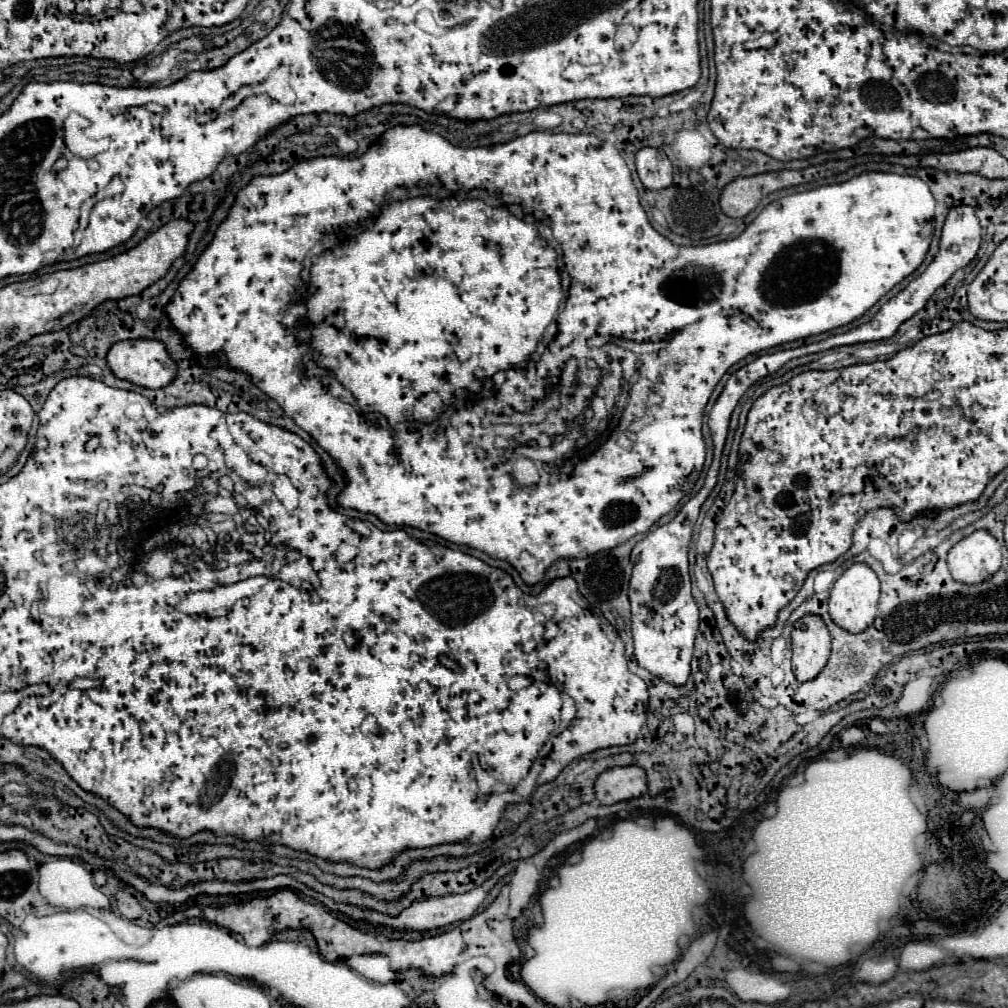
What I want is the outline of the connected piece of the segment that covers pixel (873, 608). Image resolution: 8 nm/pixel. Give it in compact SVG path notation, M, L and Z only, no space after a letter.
M853 563L849 569L845 569L845 573L835 581L829 595L831 619L851 633L859 633L873 623L873 619L877 617L877 605L879 605L879 577L865 563Z

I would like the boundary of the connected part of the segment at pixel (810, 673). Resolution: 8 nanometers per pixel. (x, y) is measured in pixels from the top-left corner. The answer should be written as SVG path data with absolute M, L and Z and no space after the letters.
M819 615L801 617L791 631L793 673L799 681L809 681L821 673L831 653L831 635Z

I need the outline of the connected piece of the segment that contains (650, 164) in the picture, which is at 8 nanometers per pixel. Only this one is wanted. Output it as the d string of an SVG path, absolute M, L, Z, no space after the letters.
M655 147L639 149L635 155L635 165L639 179L647 189L659 191L671 185L673 167L663 149L655 149Z

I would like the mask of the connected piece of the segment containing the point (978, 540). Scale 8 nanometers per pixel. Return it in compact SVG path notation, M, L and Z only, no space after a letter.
M977 529L949 551L947 565L957 581L981 583L1001 567L1001 545L989 531Z

